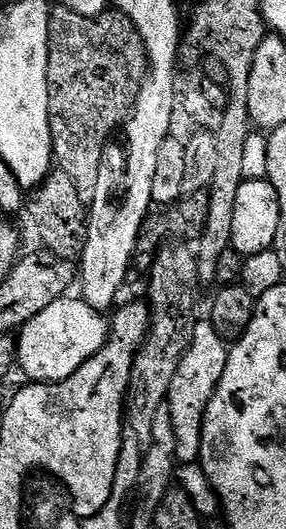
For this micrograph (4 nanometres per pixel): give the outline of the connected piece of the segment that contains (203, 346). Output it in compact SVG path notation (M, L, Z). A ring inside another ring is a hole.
M198 320L197 329L193 332L193 342L189 344L187 355L183 355L183 363L179 363L179 371L175 371L167 402L171 411L171 423L175 423L176 458L182 466L196 466L201 460L201 432L205 412L213 392L217 390L217 384L224 377L229 350L230 346L217 334L212 320Z

